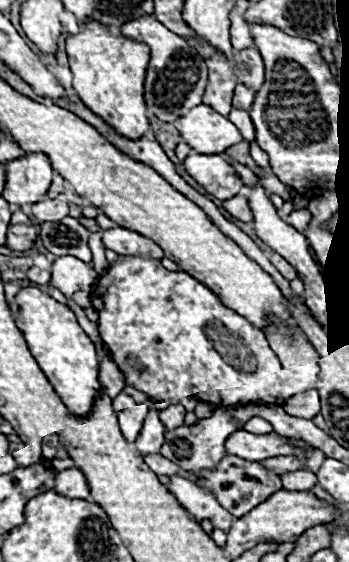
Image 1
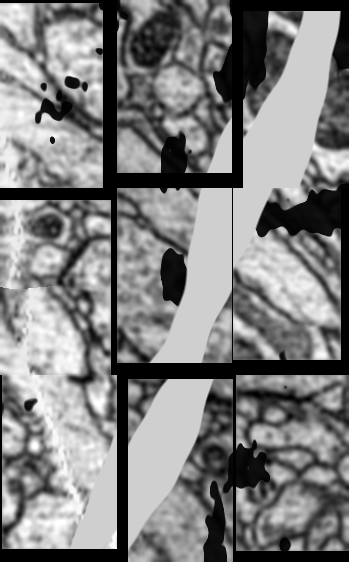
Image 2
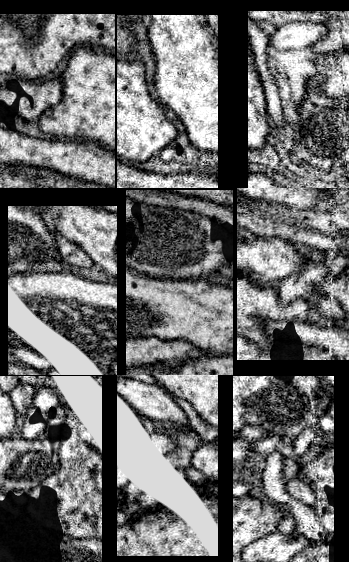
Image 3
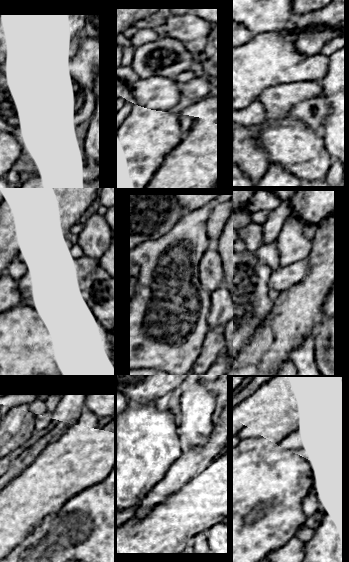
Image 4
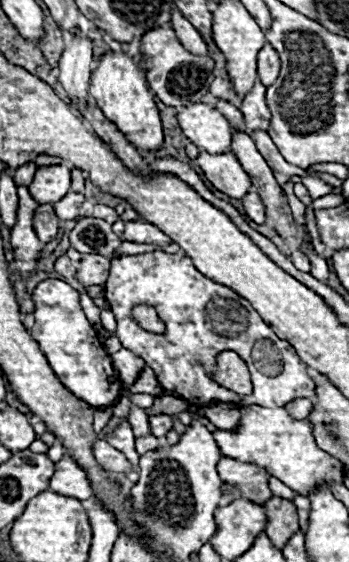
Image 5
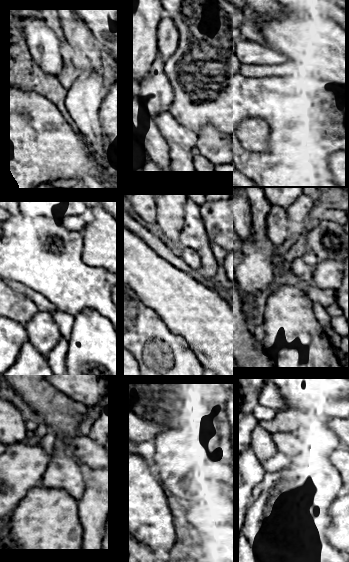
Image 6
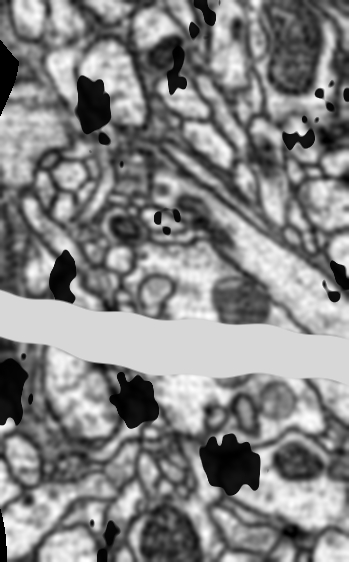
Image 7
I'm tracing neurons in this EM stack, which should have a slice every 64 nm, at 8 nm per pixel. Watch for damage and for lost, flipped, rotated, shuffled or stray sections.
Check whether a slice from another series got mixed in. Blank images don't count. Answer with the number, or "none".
3

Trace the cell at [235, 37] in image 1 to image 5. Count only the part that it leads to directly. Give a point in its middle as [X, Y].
[254, 5]

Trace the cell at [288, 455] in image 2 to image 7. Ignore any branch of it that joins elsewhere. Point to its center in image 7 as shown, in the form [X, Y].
[259, 539]

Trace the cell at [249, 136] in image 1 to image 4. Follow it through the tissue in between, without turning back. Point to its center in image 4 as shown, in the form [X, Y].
[213, 343]

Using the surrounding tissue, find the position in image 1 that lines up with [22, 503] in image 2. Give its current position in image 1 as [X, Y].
[32, 502]

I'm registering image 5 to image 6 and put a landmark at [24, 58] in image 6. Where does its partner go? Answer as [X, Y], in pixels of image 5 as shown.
[13, 37]

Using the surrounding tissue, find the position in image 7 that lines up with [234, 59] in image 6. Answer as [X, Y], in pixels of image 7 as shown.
[139, 225]

